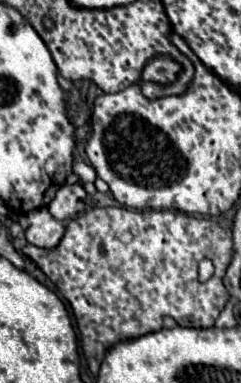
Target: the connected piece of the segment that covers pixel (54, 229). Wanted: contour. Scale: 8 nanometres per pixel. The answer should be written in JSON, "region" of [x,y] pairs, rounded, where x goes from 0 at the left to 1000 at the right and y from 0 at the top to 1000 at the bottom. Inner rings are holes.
{"region":[[[191,540],[83,561],[75,582],[91,587],[116,634],[133,634],[149,645],[216,650],[249,634],[249,624],[266,614],[266,582],[224,572]]]}

